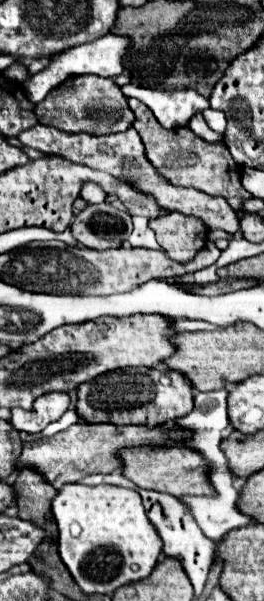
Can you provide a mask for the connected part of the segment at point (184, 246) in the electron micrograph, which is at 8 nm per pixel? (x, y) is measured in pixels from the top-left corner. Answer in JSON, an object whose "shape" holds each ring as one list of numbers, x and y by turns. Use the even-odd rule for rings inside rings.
{"shape":[[177,212,163,214,151,220,149,226,157,234,159,246,177,262,193,260,207,240,207,228,201,220]]}

